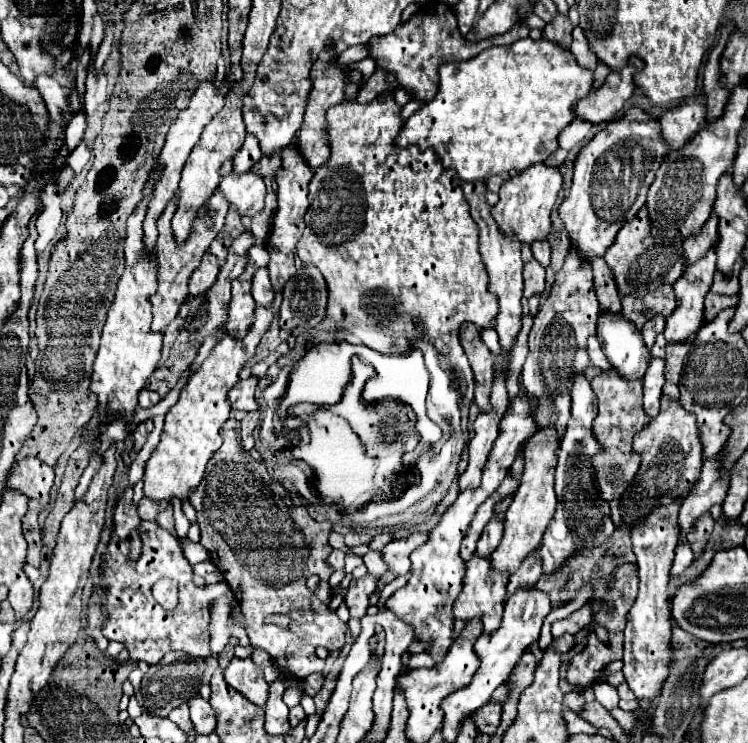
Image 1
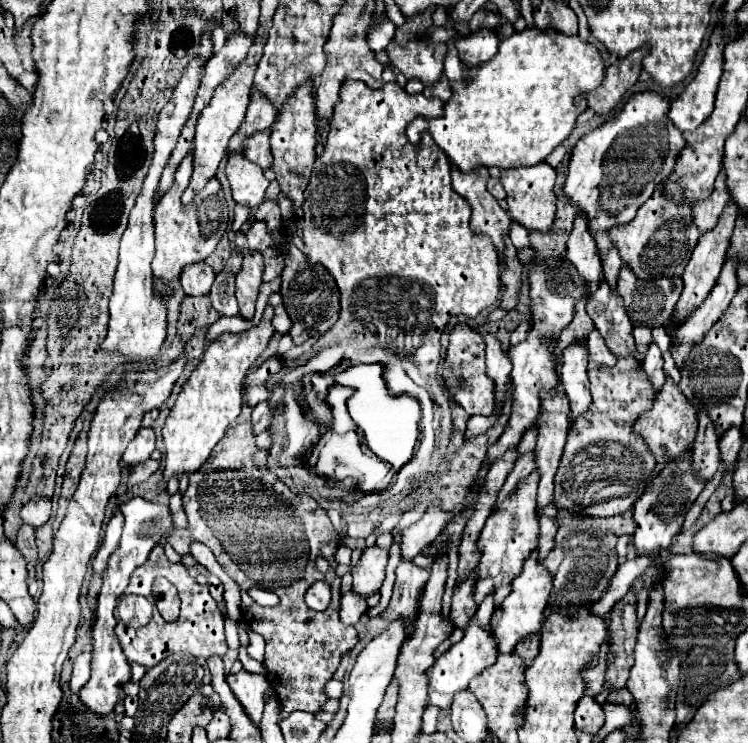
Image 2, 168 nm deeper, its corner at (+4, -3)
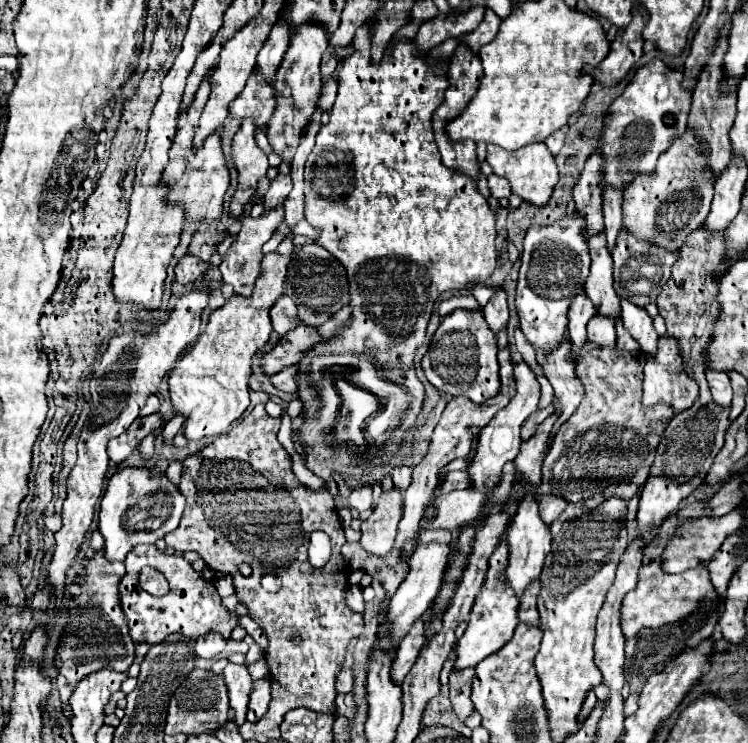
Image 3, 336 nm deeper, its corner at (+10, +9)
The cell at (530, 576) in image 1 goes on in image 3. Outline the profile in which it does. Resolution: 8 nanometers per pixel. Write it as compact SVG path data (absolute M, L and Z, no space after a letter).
M539 496L539 514L545 524L551 524L565 510L565 506L567 502L559 496Z

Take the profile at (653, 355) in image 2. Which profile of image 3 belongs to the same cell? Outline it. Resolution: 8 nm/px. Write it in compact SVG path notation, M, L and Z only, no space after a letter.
M621 300L621 320L625 324L625 328L629 330L629 334L641 344L641 350L645 354L655 354L657 352L657 332L653 328L653 320L649 318L649 314L635 306L629 300Z

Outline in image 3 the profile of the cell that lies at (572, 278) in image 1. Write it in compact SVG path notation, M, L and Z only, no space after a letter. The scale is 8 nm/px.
M597 150L585 162L585 168L579 176L579 182L573 188L575 214L585 220L585 228L583 228L585 240L589 240L591 236L597 236L603 230L603 220L601 220L603 190L599 188L601 172L603 172L603 158Z

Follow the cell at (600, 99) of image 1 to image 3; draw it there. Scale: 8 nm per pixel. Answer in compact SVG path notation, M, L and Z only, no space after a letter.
M637 6L633 12L631 26L627 30L619 30L617 38L611 42L611 52L607 54L607 58L591 70L595 82L599 82L605 88L611 88L617 86L627 76L627 72L643 54L641 32L647 20L649 20L647 12L641 6Z

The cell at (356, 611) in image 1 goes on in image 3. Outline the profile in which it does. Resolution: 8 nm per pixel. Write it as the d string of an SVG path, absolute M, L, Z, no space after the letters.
M381 494L375 512L361 524L361 546L373 556L385 556L391 552L397 520L401 520L401 494Z

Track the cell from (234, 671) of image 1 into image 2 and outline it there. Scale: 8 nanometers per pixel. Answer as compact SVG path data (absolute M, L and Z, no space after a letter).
M241 670L239 674L229 674L227 684L231 686L235 698L241 702L241 706L247 712L247 716L251 718L251 722L259 724L263 706L265 706L263 692L269 688L267 678Z

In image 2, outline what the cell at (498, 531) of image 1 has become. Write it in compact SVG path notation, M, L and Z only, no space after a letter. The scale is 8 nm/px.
M535 452L523 454L523 456L517 460L517 464L515 464L515 468L513 468L511 476L507 478L507 482L505 482L503 490L499 492L499 500L497 500L497 504L499 504L499 502L503 502L507 496L511 496L511 494L513 494L513 490L515 490L515 486L517 486L517 482L519 482L519 480L523 480L523 478L525 478L529 472L533 472L533 470L535 470Z

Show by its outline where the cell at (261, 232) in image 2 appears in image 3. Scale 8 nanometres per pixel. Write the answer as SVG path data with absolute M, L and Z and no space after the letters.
M277 174L275 180L271 182L265 198L263 198L263 212L271 210L273 206L281 206L283 200L287 198L287 194L291 192L293 188L293 182L291 182L291 176L283 176L283 174Z

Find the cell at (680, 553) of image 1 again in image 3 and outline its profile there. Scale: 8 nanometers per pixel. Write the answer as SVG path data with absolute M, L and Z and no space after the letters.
M707 370L707 382L713 392L713 402L719 406L729 406L731 404L731 382L729 376L723 372L713 372Z

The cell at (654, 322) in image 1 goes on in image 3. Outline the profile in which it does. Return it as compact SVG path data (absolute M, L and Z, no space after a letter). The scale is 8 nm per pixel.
M621 320L615 322L615 328L617 328L617 348L619 350L633 350L633 352L639 350L637 340L629 332L625 332L625 326L623 326Z

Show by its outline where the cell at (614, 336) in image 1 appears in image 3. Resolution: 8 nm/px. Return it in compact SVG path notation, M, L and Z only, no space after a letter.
M605 234L589 238L589 254L591 254L591 272L585 282L585 294L597 308L597 314L607 318L619 318L621 304L613 288L613 270L611 270L613 260L605 246Z

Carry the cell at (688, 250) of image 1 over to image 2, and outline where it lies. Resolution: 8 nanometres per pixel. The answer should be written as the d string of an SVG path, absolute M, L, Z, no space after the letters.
M721 170L719 180L715 180L715 188L713 188L711 196L705 200L695 200L695 204L693 204L693 214L695 214L693 222L699 226L701 234L713 230L717 226L719 214L723 212L727 202L729 202L727 182L723 180L723 170Z

